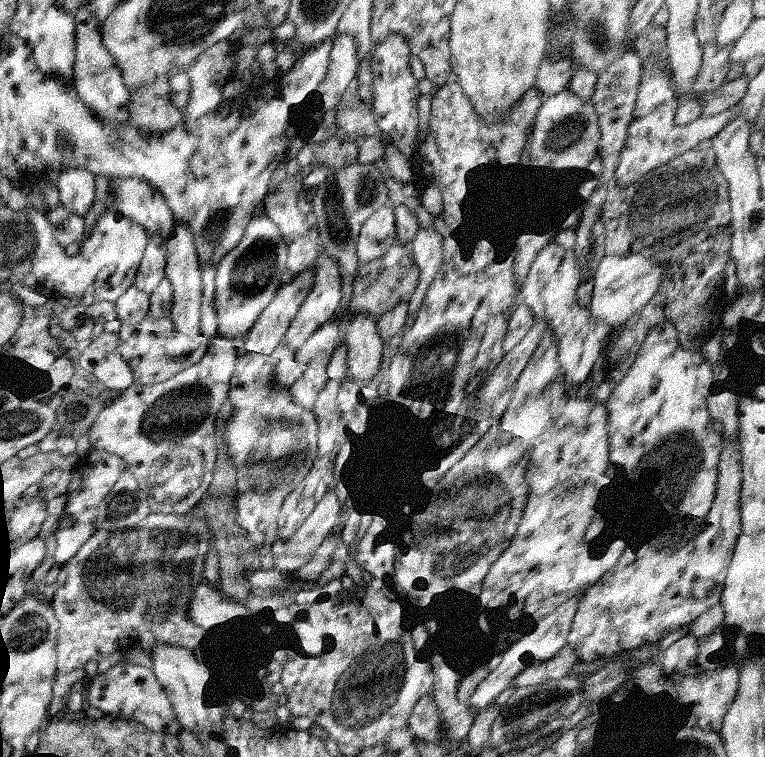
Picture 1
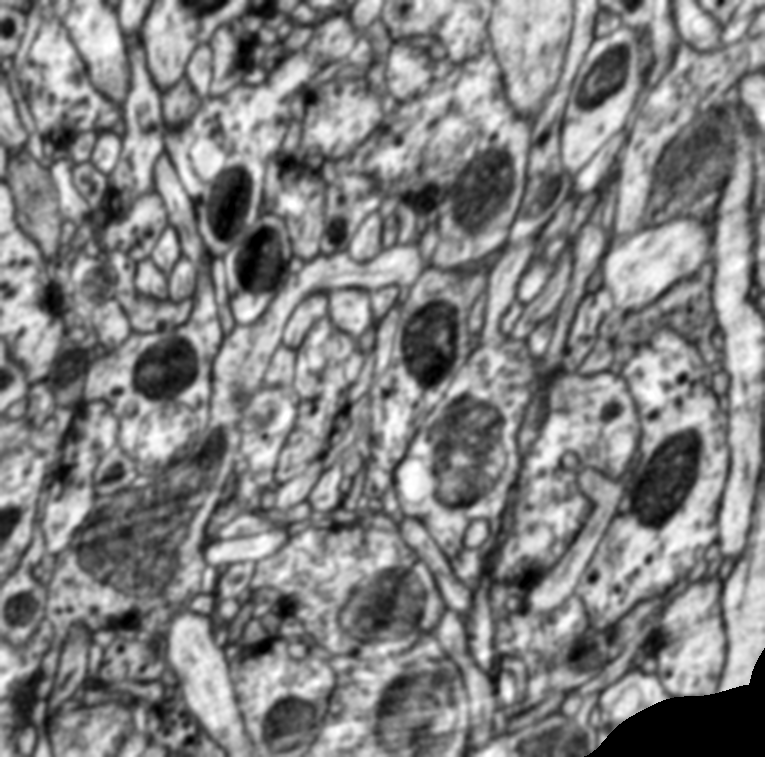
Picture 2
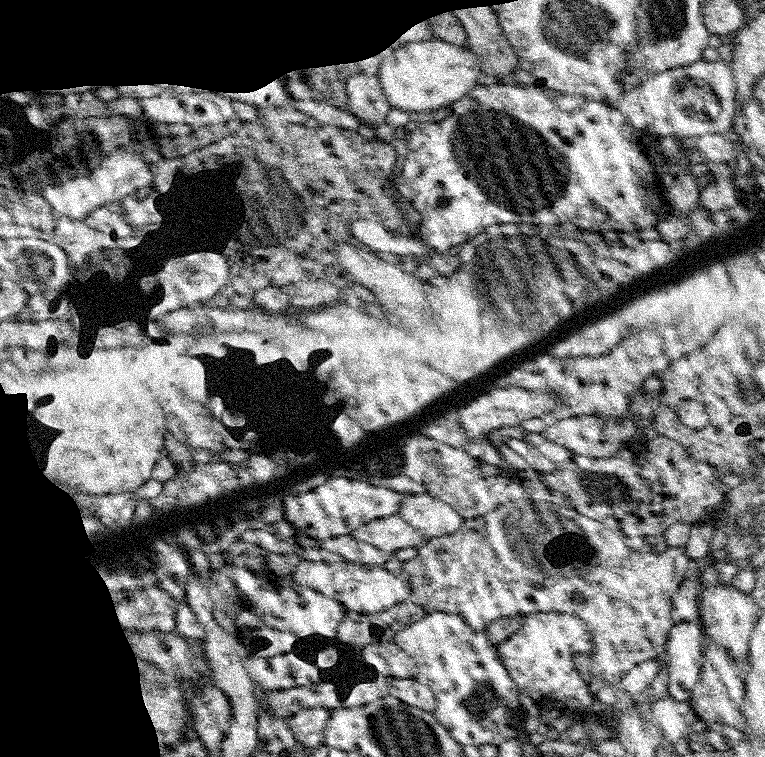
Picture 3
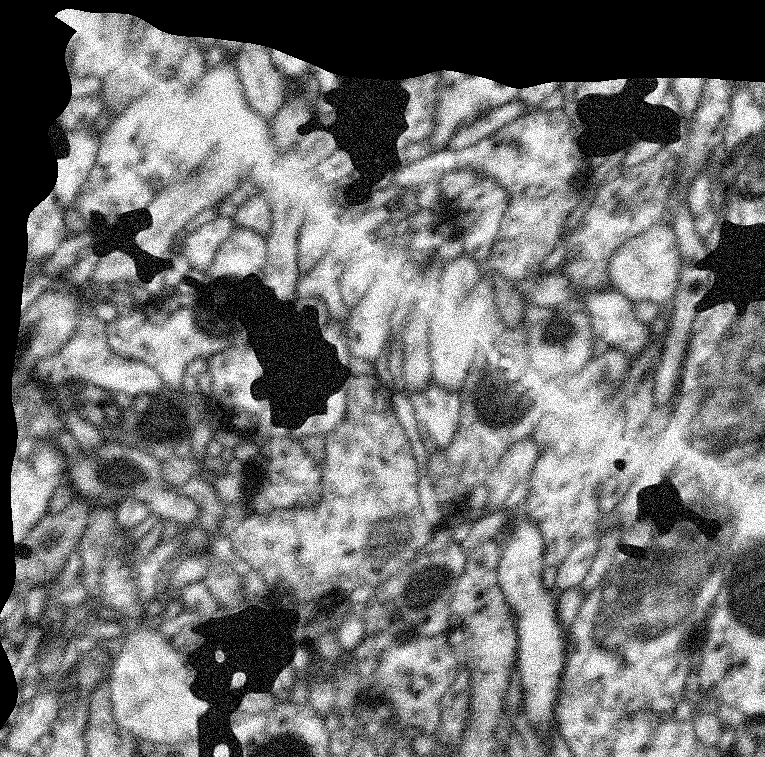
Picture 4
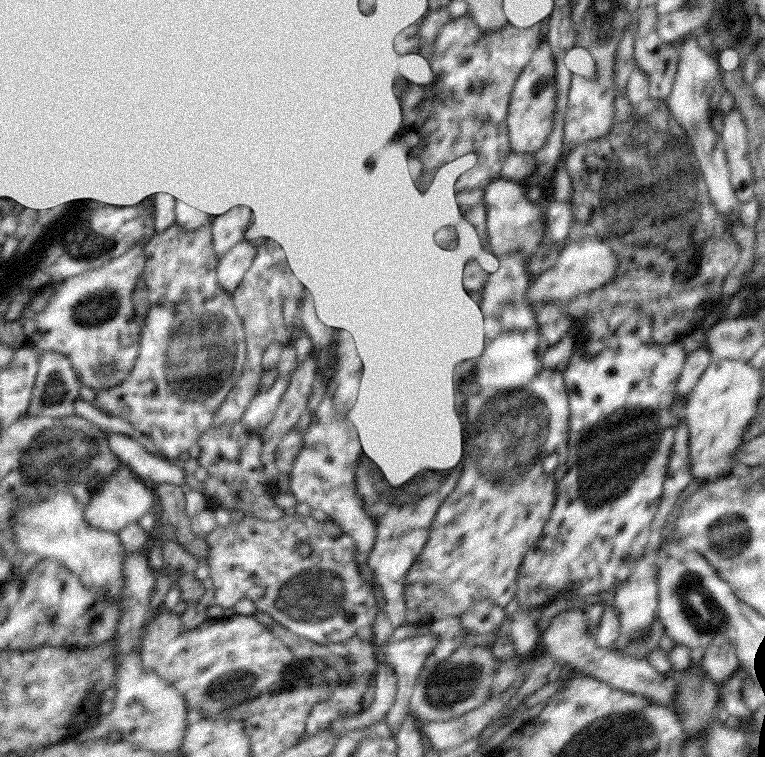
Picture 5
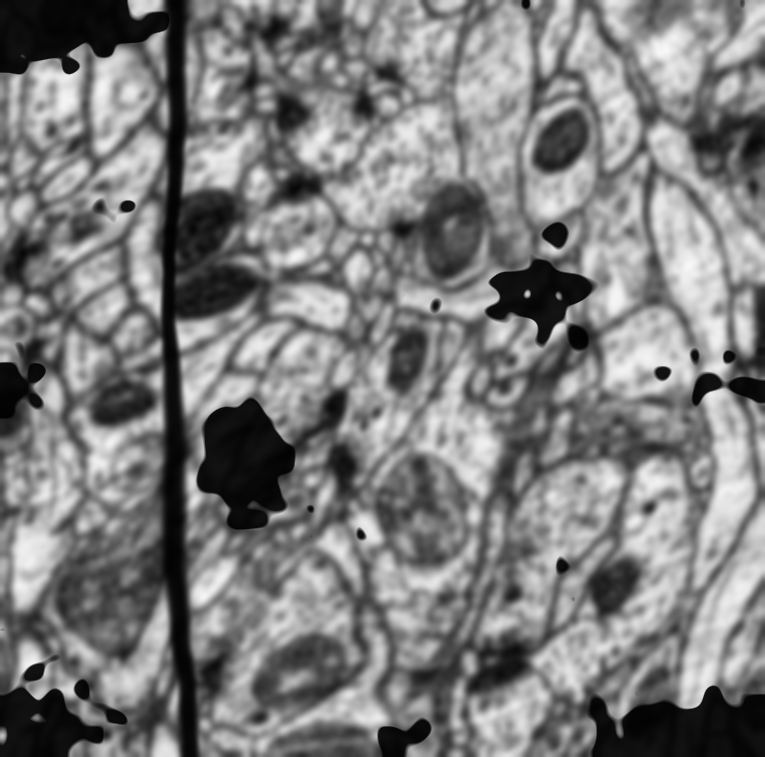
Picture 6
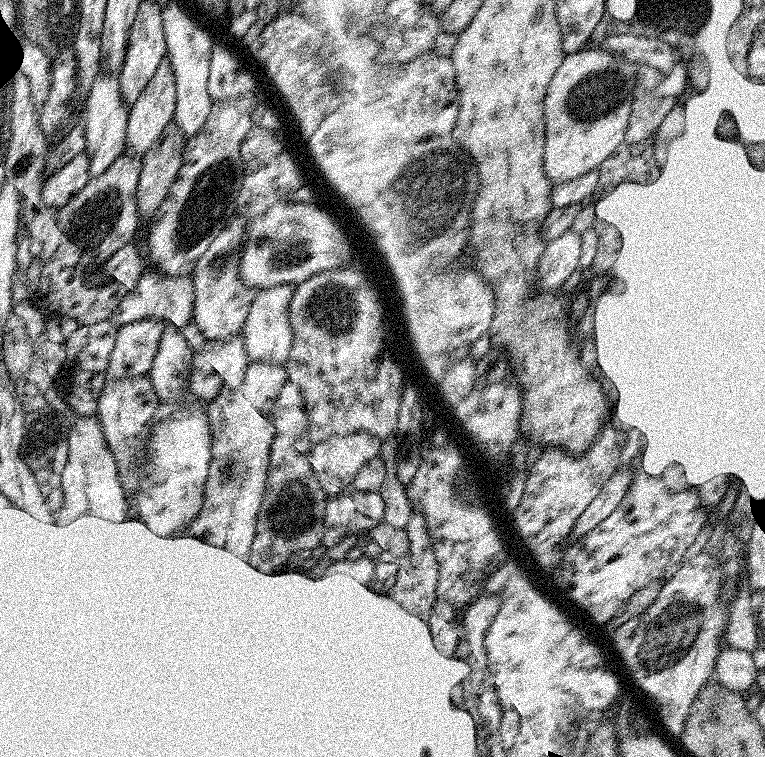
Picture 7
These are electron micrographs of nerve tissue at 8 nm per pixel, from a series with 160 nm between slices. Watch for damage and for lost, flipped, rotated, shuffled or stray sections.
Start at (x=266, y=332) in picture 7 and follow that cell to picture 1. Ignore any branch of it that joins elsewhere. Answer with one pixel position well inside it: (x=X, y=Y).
(x=322, y=303)

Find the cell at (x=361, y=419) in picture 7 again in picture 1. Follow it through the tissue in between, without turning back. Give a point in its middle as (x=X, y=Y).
(x=342, y=415)

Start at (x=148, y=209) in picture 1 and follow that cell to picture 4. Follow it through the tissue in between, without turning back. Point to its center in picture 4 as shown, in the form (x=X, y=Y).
(x=255, y=216)

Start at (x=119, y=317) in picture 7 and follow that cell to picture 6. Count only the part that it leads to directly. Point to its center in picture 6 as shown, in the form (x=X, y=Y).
(x=99, y=272)

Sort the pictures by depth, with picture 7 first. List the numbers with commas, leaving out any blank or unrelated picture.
7, 6, 2, 1, 5, 3, 4

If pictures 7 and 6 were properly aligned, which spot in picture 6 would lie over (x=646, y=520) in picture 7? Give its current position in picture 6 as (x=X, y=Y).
(x=650, y=563)

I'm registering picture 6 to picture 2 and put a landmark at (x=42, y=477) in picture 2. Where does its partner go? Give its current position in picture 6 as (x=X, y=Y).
(x=4, y=513)

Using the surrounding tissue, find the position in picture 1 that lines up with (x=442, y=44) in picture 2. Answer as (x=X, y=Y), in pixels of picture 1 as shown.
(x=413, y=69)

